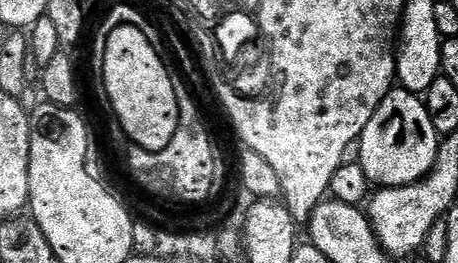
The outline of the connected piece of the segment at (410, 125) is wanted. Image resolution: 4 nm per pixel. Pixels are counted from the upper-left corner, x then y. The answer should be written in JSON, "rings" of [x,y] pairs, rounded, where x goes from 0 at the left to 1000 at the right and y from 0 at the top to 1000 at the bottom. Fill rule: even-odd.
{"rings":[[[860,331],[830,392],[821,437],[803,452],[803,483],[795,483],[790,517],[782,525],[786,589],[779,616],[795,635],[795,665],[803,665],[803,681],[819,707],[871,719],[878,703],[908,696],[937,658],[952,620],[959,532],[952,483],[943,483],[943,452],[934,452],[928,380],[915,357],[893,354],[889,338],[876,331]]]}

